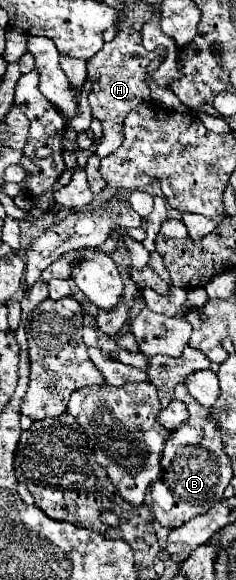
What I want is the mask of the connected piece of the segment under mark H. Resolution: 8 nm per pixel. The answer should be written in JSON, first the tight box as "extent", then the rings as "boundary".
{"extent":[86,27,166,157],"boundary":[[[126,27],[116,33],[116,37],[110,43],[104,43],[100,53],[96,53],[92,59],[86,61],[88,65],[88,79],[92,81],[92,91],[88,93],[90,109],[96,119],[100,119],[104,127],[102,143],[96,149],[98,157],[108,157],[110,151],[116,151],[124,141],[124,119],[128,113],[142,105],[144,99],[152,99],[150,85],[148,85],[148,71],[146,67],[154,61],[166,55],[166,47],[158,47],[156,51],[146,51],[142,47],[142,35],[140,31]]]}

